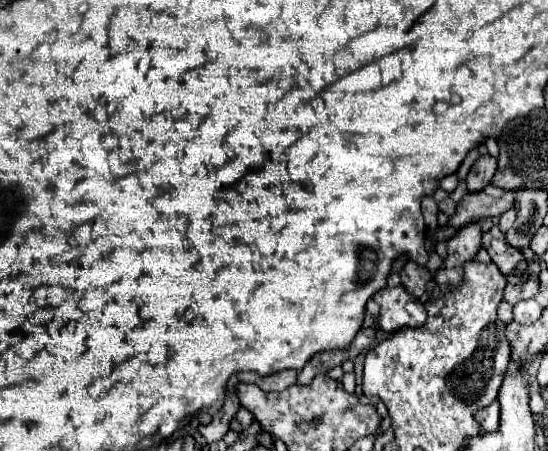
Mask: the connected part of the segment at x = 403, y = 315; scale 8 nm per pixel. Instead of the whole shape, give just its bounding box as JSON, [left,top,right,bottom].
[375,285,425,331]

